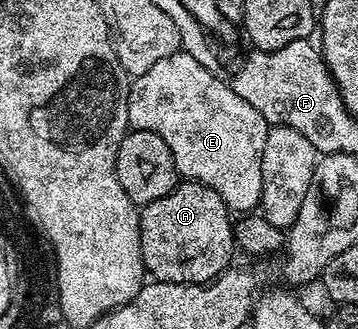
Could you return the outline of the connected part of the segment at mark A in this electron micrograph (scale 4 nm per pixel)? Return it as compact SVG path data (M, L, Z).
M180 181L173 192L161 196L161 200L153 200L142 207L139 231L144 271L157 282L189 284L190 286L202 286L204 282L212 282L232 265L231 253L236 253L237 250L232 225L232 211L227 209L225 200L221 200L221 196L217 196L213 188L200 182Z

